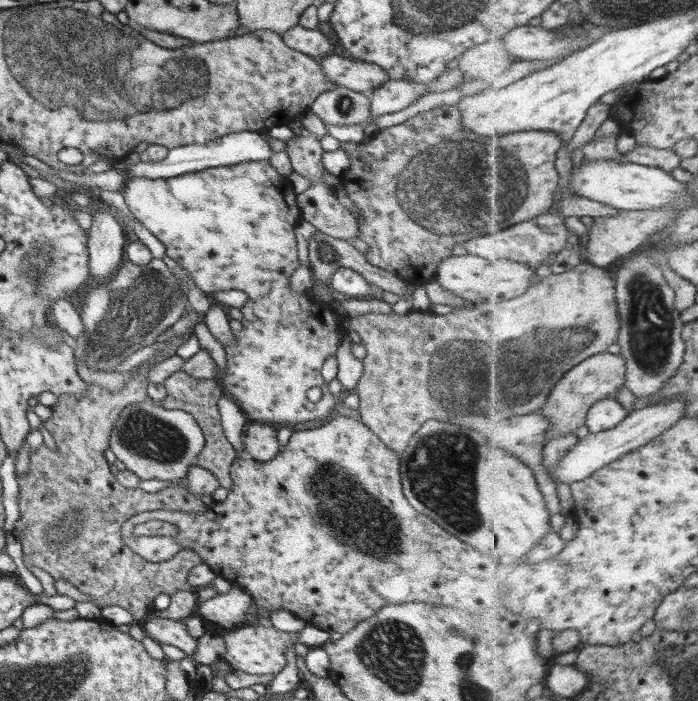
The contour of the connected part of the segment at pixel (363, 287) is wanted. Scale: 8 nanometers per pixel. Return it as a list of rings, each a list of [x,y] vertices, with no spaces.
[[[339,268],[327,285],[334,297],[381,298],[383,292],[379,287],[369,284],[362,274],[350,268]]]

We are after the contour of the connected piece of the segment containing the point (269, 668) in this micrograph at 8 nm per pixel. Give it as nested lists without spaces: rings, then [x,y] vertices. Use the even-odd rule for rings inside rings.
[[[251,626],[234,629],[213,628],[226,643],[224,660],[231,664],[232,670],[241,671],[248,675],[278,675],[286,666],[287,658],[285,650],[292,647],[299,632],[280,632],[274,627]]]

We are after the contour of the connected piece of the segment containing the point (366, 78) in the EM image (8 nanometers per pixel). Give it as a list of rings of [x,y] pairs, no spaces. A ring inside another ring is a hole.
[[[334,54],[320,58],[320,68],[324,78],[332,79],[337,86],[369,94],[374,89],[380,89],[388,81],[388,74],[376,64],[366,64],[350,58],[343,58]]]

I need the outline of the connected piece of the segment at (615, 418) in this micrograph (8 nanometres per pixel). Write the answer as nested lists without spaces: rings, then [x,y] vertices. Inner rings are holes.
[[[607,398],[592,407],[587,426],[590,432],[598,434],[620,426],[629,415],[628,410],[618,402],[618,399]]]

